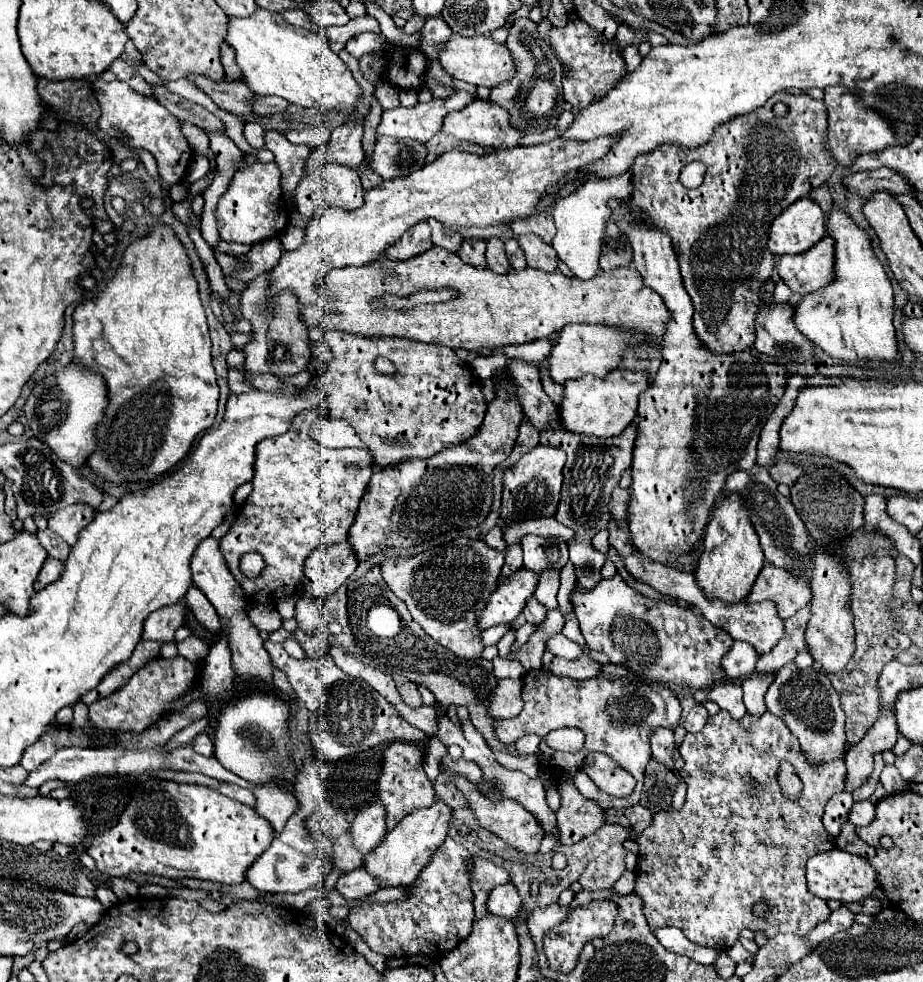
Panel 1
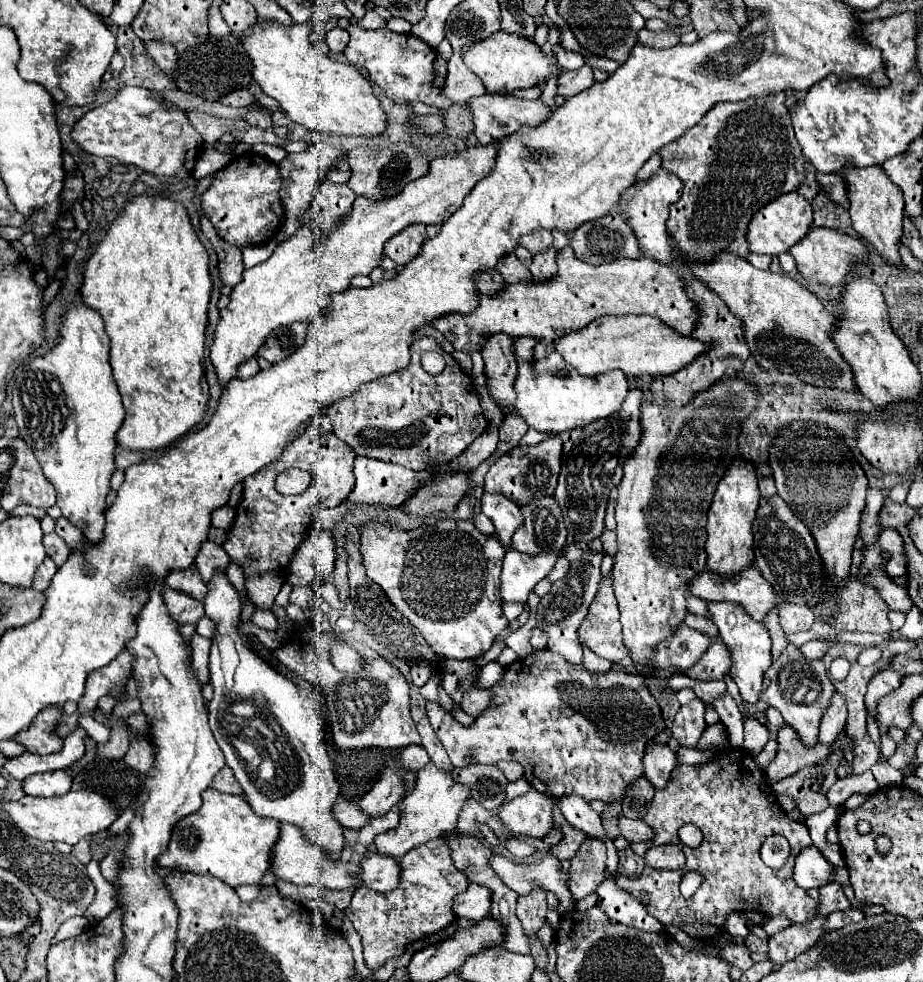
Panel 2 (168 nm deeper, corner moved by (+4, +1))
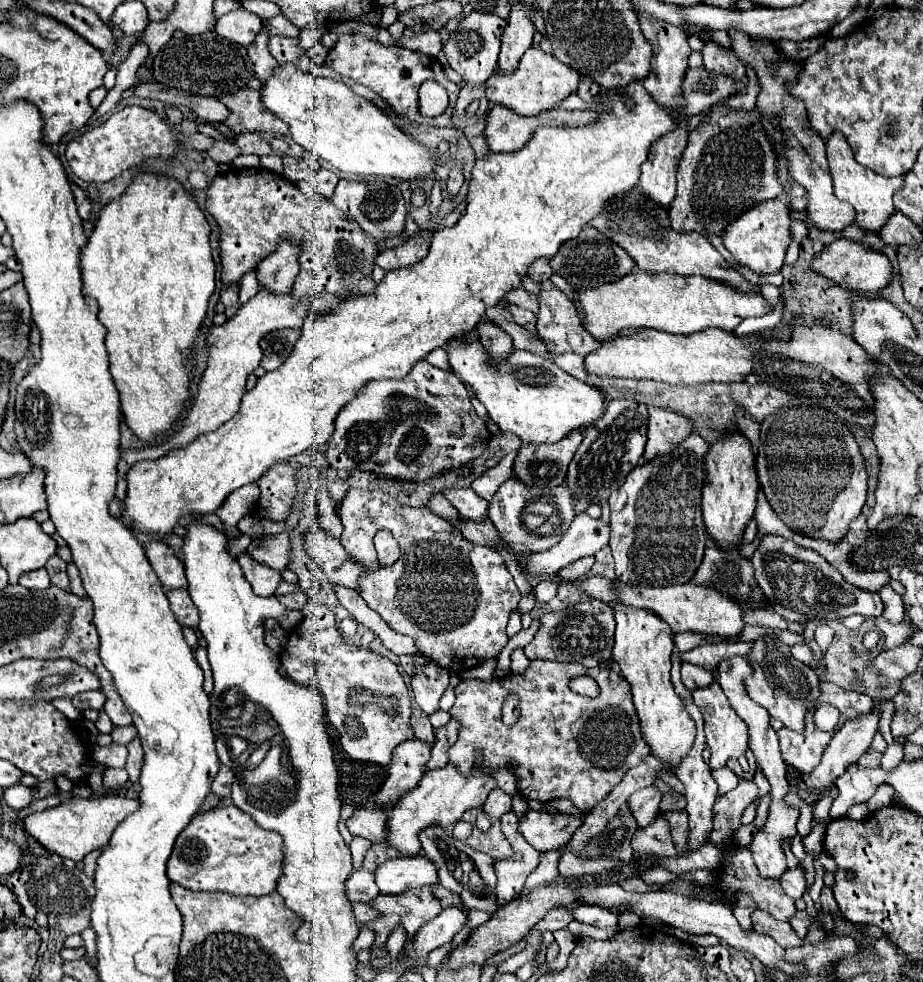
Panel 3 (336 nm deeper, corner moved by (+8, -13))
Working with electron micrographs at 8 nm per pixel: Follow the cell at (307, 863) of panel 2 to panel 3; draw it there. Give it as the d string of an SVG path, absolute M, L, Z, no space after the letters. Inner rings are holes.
M353 871L347 879L347 899L351 903L371 903L379 895L371 871Z

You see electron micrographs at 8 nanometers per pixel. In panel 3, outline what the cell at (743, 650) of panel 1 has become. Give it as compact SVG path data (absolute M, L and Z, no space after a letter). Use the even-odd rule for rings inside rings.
M683 663L681 665L681 681L689 691L705 689L713 681L713 671L699 667L699 665L693 665L693 663Z

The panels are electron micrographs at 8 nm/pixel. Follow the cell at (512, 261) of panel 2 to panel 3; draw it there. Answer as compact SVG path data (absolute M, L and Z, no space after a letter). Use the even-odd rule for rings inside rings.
M519 285L519 287L513 287L513 289L505 295L505 299L507 299L509 303L513 303L513 305L517 305L517 307L521 307L521 309L529 309L529 311L533 311L533 313L537 313L537 309L539 309L537 295L525 291L521 285Z

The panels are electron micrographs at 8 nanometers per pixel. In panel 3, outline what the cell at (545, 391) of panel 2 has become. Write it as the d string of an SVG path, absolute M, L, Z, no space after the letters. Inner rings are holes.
M453 339L447 343L447 353L453 373L473 387L499 429L517 435L523 443L557 443L571 431L581 431L599 421L607 409L605 393L599 387L571 377L531 351L513 351L499 367L495 367L479 341L463 345Z

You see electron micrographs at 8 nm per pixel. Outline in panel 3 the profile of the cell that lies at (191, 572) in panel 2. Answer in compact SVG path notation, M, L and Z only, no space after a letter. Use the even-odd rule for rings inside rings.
M147 543L145 549L163 589L173 591L173 589L187 589L187 579L185 579L185 567L181 561L173 557L171 547L163 543Z

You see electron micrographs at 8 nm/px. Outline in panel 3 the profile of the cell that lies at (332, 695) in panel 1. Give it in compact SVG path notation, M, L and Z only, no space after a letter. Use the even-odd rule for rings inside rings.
M315 597L309 599L309 603L303 609L303 623L299 623L289 635L289 641L285 645L285 651L281 655L281 665L291 681L307 687L317 687L323 695L325 711L329 723L339 731L339 743L343 751L355 759L355 761L371 761L377 765L389 765L391 753L397 745L403 741L413 739L413 729L409 723L411 715L411 699L407 693L407 687L403 683L403 677L397 671L397 665L389 661L387 657L381 657L377 653L371 653L365 647L347 645L341 639L341 633L335 627L335 615L325 605L317 603Z

